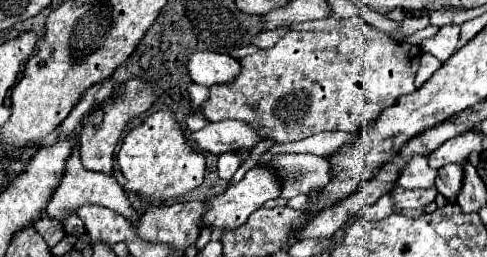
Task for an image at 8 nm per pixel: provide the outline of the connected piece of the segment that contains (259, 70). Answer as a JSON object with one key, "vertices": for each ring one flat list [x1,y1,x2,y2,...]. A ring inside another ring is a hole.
{"vertices":[[354,16,340,20,338,28,330,32,286,32,286,36,282,36,274,48,258,50,256,54,244,56,238,62,242,66,238,80,210,88,208,102,204,102,200,108,202,114,210,122,220,122,226,118,246,122,262,132,262,142,272,140,282,144,304,140,324,130,356,132,362,124,376,120,384,108,392,106,400,96,416,90,414,78,420,66,420,46,404,40,392,40,384,32,370,28,362,16]]}

